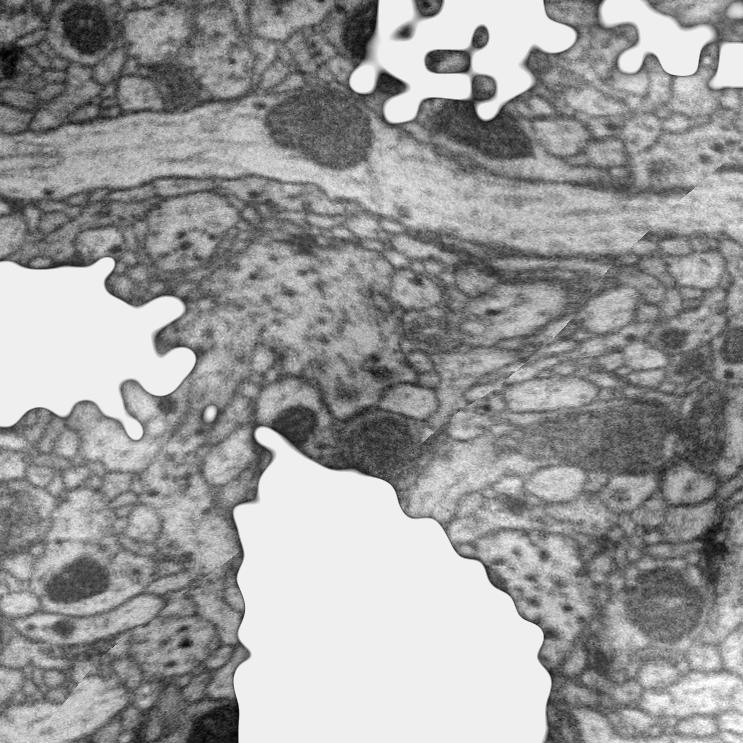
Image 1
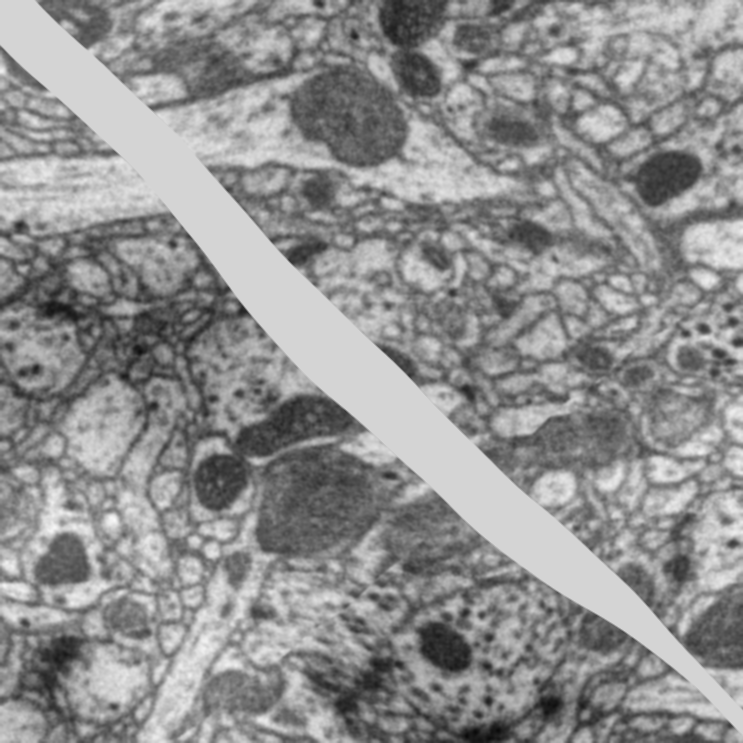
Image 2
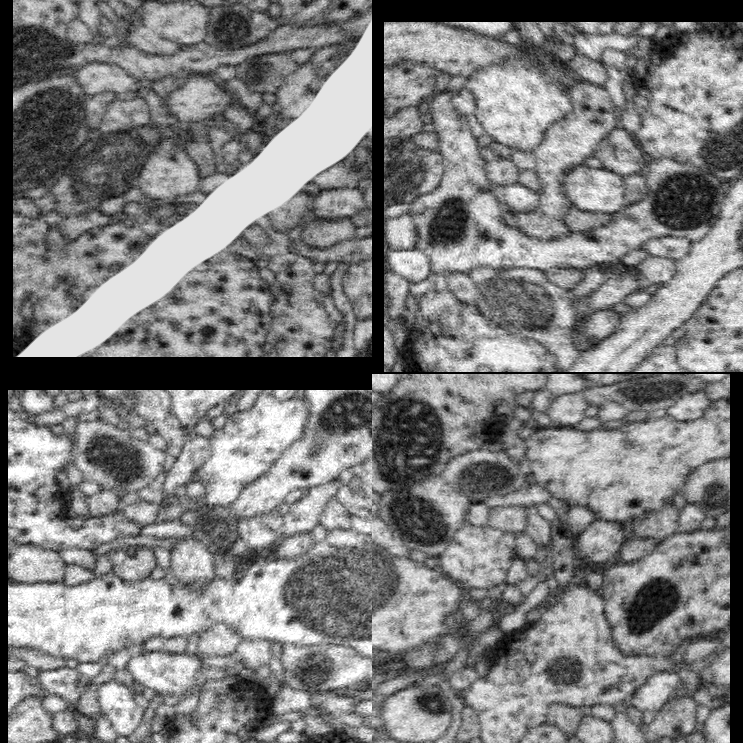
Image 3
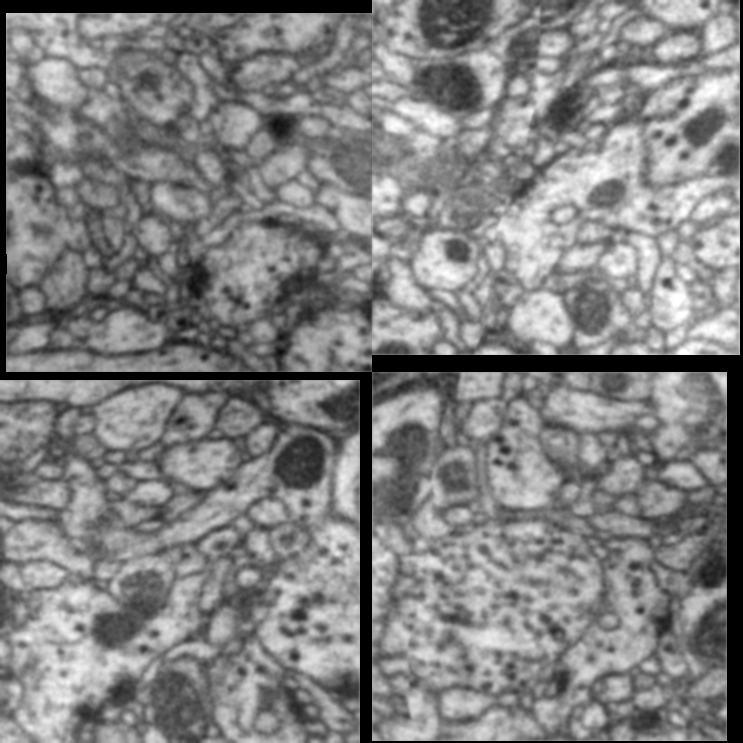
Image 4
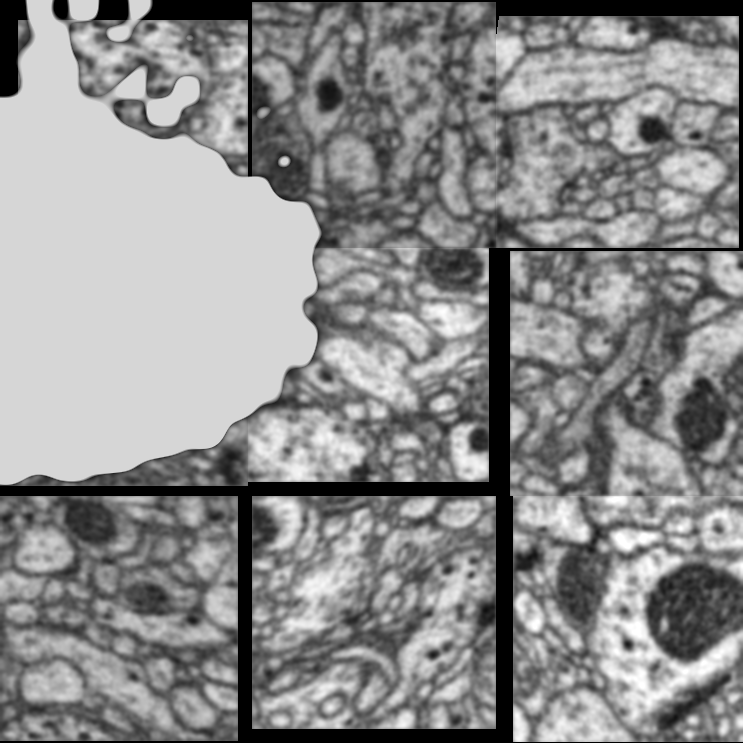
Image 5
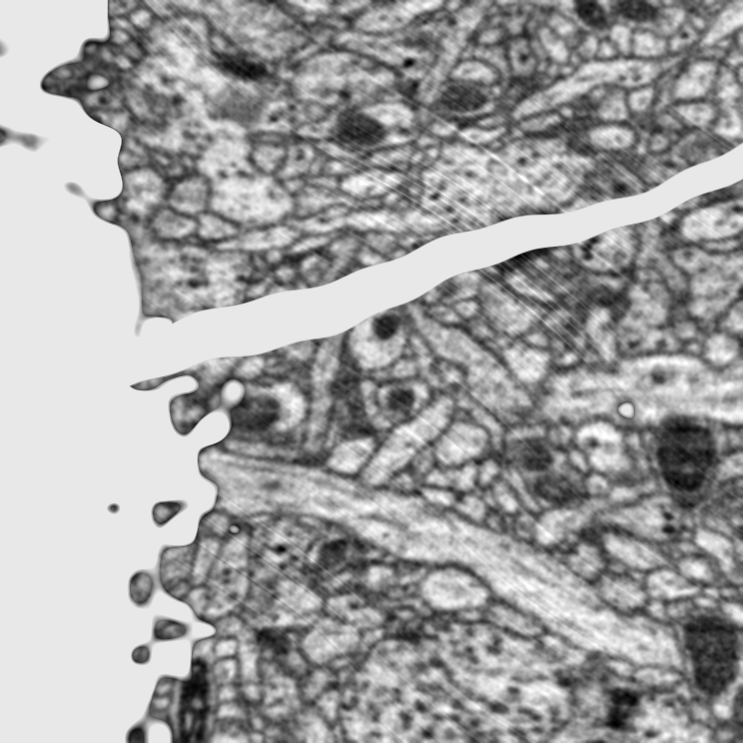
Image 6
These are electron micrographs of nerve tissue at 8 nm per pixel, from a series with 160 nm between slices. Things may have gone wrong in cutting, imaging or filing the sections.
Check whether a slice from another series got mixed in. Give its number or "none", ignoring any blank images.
none

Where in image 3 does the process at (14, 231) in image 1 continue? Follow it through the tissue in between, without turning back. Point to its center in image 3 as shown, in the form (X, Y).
(30, 725)

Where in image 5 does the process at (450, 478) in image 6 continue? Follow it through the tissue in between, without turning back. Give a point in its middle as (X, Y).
(11, 585)

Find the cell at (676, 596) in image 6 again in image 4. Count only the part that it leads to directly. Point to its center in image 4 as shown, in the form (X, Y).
(682, 475)

